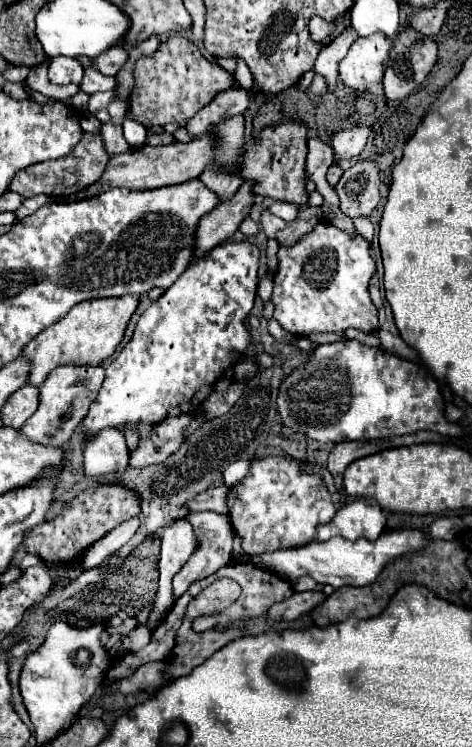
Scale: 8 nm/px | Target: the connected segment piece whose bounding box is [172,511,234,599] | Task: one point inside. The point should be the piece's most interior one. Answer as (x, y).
(214, 532)

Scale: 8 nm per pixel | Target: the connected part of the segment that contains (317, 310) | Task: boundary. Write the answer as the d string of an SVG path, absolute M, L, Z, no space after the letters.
M330 221L318 223L294 245L278 249L278 269L274 273L274 319L290 333L308 335L318 331L342 333L348 327L360 331L378 329L378 311L370 299L368 285L376 273L370 255L370 241L350 235Z

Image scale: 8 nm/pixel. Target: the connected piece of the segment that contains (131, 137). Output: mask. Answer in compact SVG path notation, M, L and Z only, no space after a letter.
M126 115L122 127L124 127L124 137L130 143L130 147L142 147L146 143L146 127L142 127L142 123Z

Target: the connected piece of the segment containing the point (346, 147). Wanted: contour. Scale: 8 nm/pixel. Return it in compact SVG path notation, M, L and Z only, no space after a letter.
M354 123L342 131L338 131L334 135L334 141L332 141L332 149L334 149L334 161L338 161L340 157L356 157L362 153L364 145L366 145L366 139L370 135L370 127L362 125L362 123Z

